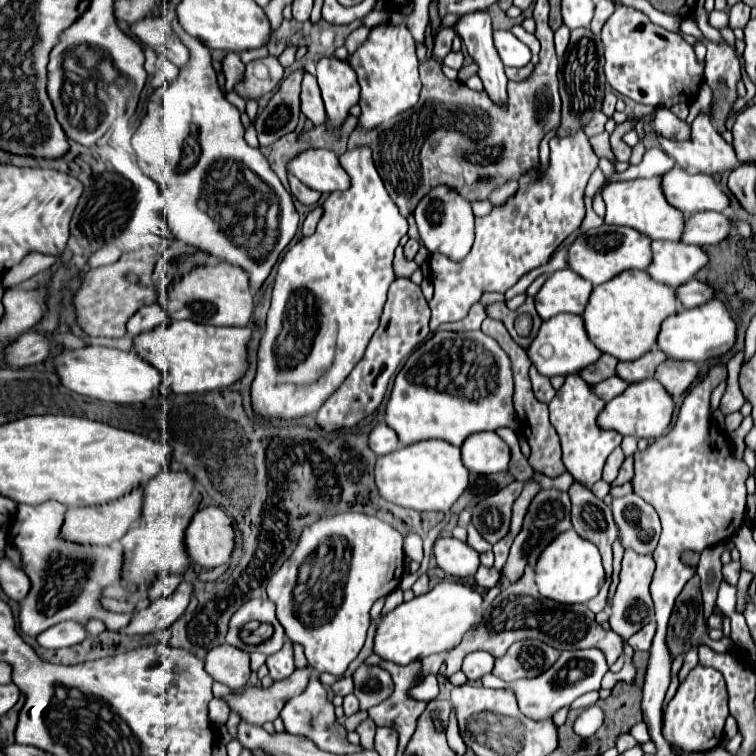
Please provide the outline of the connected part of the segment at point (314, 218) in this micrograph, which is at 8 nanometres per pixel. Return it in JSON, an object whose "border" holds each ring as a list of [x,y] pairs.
{"border":[[[316,205],[316,207],[308,213],[308,217],[306,217],[306,221],[304,221],[304,227],[302,227],[302,231],[304,231],[306,237],[316,231],[316,225],[318,225],[318,221],[320,221],[322,215],[324,215],[324,209],[322,209],[320,205]]]}

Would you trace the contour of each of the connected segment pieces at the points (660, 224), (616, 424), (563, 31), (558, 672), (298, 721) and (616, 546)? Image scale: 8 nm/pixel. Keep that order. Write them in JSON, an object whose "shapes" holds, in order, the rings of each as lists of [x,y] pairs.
{"shapes":[[[[662,175],[610,183],[604,189],[604,201],[606,201],[604,221],[608,225],[626,225],[626,227],[632,227],[632,229],[652,237],[652,239],[682,241],[688,217],[680,209],[676,209],[668,203],[664,191],[662,191]]],[[[648,379],[644,383],[632,383],[620,397],[608,401],[608,405],[604,407],[604,413],[600,413],[598,417],[598,425],[638,439],[640,437],[658,439],[668,431],[674,411],[676,411],[676,405],[672,395],[656,379]]],[[[562,25],[562,27],[556,31],[556,37],[554,37],[554,41],[556,41],[556,53],[558,53],[558,55],[564,55],[566,47],[568,47],[568,39],[570,39],[570,29],[568,29],[566,25]]],[[[600,649],[562,651],[558,661],[548,671],[538,675],[538,677],[516,679],[512,683],[506,683],[506,681],[498,679],[496,675],[488,675],[488,677],[484,677],[482,685],[492,687],[492,689],[512,689],[514,695],[516,695],[520,711],[526,717],[530,717],[532,721],[544,721],[544,719],[550,719],[558,709],[568,707],[580,695],[584,695],[588,691],[598,691],[600,689],[600,681],[602,681],[606,671],[608,671],[608,665],[606,665],[604,655],[602,655]]],[[[314,671],[310,675],[310,681],[308,681],[308,687],[304,689],[304,693],[300,693],[298,697],[292,697],[282,713],[280,713],[284,725],[286,725],[286,731],[292,733],[292,735],[300,735],[300,737],[306,737],[310,739],[318,749],[324,749],[328,753],[336,753],[336,755],[344,755],[344,753],[356,753],[356,749],[362,749],[360,745],[352,745],[346,741],[346,729],[338,723],[336,715],[334,715],[334,705],[328,697],[328,689],[322,685],[320,681],[320,675]]],[[[620,537],[616,539],[616,543],[612,544],[613,551],[613,572],[612,572],[612,582],[608,591],[608,600],[611,601],[616,587],[619,583],[619,573],[621,570],[621,561],[624,555],[624,545],[622,545],[622,541],[620,541]]]]}

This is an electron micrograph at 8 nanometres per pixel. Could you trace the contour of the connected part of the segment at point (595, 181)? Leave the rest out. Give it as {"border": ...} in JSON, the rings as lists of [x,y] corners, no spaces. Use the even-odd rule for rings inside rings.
{"border":[[[598,168],[594,173],[592,173],[588,185],[586,186],[585,196],[593,197],[597,190],[602,186],[605,181],[605,176],[603,172]]]}

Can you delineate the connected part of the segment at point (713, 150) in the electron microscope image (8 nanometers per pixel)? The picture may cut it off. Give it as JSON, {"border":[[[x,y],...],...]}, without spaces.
{"border":[[[708,113],[698,115],[698,127],[692,129],[692,141],[670,141],[660,133],[656,133],[656,139],[664,153],[692,173],[728,173],[738,165],[732,145],[718,135]]]}

